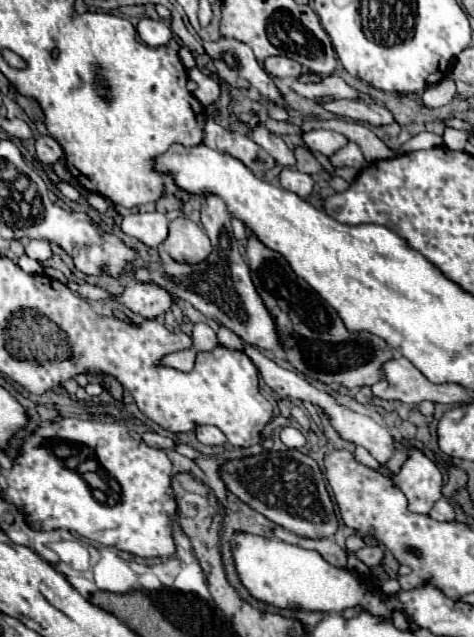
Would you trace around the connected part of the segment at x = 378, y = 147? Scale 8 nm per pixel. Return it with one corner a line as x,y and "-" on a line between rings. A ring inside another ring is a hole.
304,120
300,126
304,132
312,130
312,128
326,128
332,132
338,132
342,136
346,136
348,140
356,142
362,152
364,158
368,162
378,162
378,160
386,160
392,158
396,152
392,148
388,148
368,126
364,124
356,124
356,122
344,122
344,120

